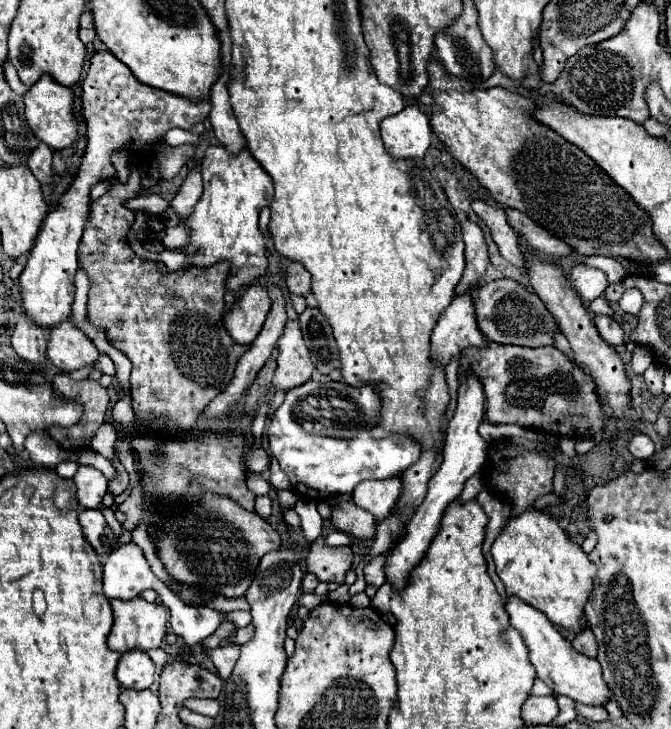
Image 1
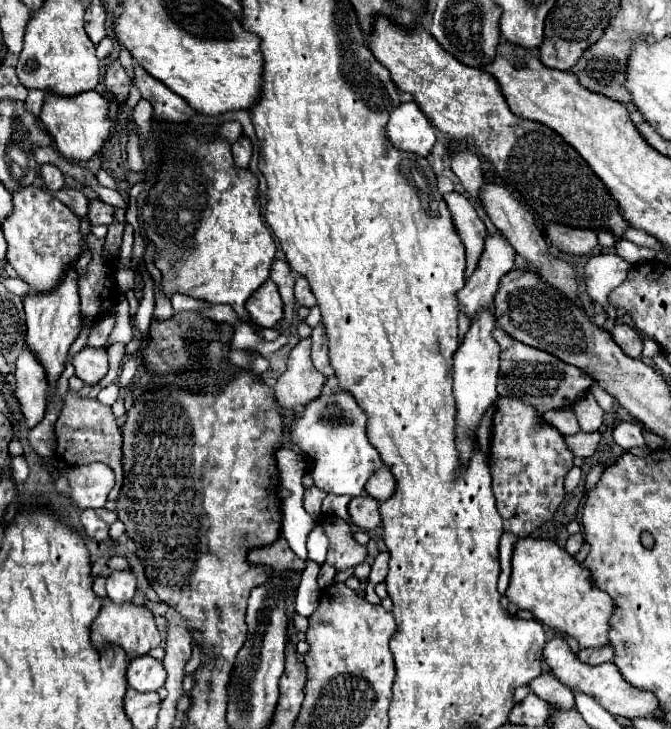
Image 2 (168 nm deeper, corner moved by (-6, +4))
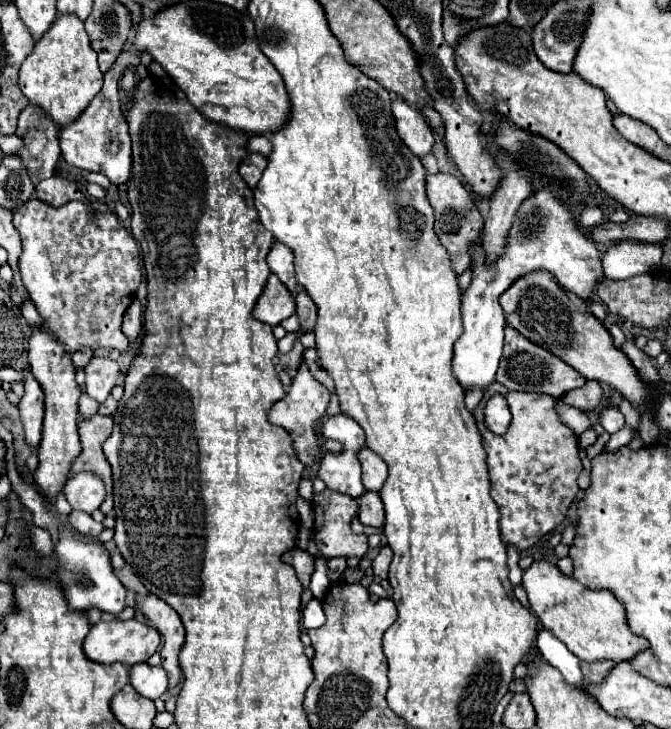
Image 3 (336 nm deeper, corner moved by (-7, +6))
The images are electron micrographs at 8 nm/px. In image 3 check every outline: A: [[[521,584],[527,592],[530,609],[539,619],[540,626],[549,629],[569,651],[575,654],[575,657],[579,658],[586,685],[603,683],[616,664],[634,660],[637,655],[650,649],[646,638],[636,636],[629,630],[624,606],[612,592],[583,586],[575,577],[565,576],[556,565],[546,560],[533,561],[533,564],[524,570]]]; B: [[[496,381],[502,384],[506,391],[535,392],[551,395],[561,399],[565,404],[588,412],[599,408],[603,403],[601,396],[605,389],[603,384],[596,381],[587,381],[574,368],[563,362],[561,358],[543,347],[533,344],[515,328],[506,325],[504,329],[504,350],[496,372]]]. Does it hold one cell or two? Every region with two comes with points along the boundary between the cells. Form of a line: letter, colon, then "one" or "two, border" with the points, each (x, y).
A: two, border (580, 661), (611, 660), (615, 664)
B: two, border (588, 381), (579, 387), (570, 389), (561, 398)

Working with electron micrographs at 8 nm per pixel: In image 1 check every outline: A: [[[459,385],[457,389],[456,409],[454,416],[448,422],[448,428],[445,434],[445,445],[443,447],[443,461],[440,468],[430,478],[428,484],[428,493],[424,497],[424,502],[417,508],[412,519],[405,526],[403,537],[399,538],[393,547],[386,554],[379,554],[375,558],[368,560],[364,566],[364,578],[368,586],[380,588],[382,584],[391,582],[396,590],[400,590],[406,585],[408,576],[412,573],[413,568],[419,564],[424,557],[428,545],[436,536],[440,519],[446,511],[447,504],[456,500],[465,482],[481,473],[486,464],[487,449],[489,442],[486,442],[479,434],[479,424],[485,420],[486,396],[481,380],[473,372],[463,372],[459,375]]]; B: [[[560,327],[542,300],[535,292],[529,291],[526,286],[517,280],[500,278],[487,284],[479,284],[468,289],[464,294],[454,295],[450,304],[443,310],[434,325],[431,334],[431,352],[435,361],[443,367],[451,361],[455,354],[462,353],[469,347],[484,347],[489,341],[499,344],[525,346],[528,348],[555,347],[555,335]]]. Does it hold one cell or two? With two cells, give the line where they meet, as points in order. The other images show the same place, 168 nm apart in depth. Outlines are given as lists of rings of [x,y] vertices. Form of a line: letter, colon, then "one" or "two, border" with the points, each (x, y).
A: two, border (385, 554), (383, 567), (387, 581)
B: two, border (471, 289), (477, 325), (488, 341)

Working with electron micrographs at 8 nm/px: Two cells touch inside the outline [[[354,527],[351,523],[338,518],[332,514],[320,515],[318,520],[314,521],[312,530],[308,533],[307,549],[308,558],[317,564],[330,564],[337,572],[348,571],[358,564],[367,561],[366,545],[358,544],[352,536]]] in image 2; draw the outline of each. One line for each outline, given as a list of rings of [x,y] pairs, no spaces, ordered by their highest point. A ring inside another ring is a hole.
[[[321,514],[318,521],[329,541],[325,563],[342,572],[367,561],[367,546],[354,540],[351,523],[332,514]]]
[[[316,520],[307,537],[308,558],[313,562],[317,562],[319,565],[325,564],[328,547],[329,541],[327,540],[326,534],[324,534],[319,521]]]

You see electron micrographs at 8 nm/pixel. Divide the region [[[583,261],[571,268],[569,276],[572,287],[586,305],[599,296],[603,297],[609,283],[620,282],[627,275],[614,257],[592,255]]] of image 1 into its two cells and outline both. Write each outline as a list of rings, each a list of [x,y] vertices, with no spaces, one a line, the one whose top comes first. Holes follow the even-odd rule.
[[[592,255],[583,260],[586,266],[599,268],[606,274],[609,283],[620,282],[626,277],[626,270],[614,257]]]
[[[584,263],[571,268],[569,276],[572,287],[586,305],[599,296],[603,297],[603,292],[609,286],[606,274],[601,269],[586,266]]]

